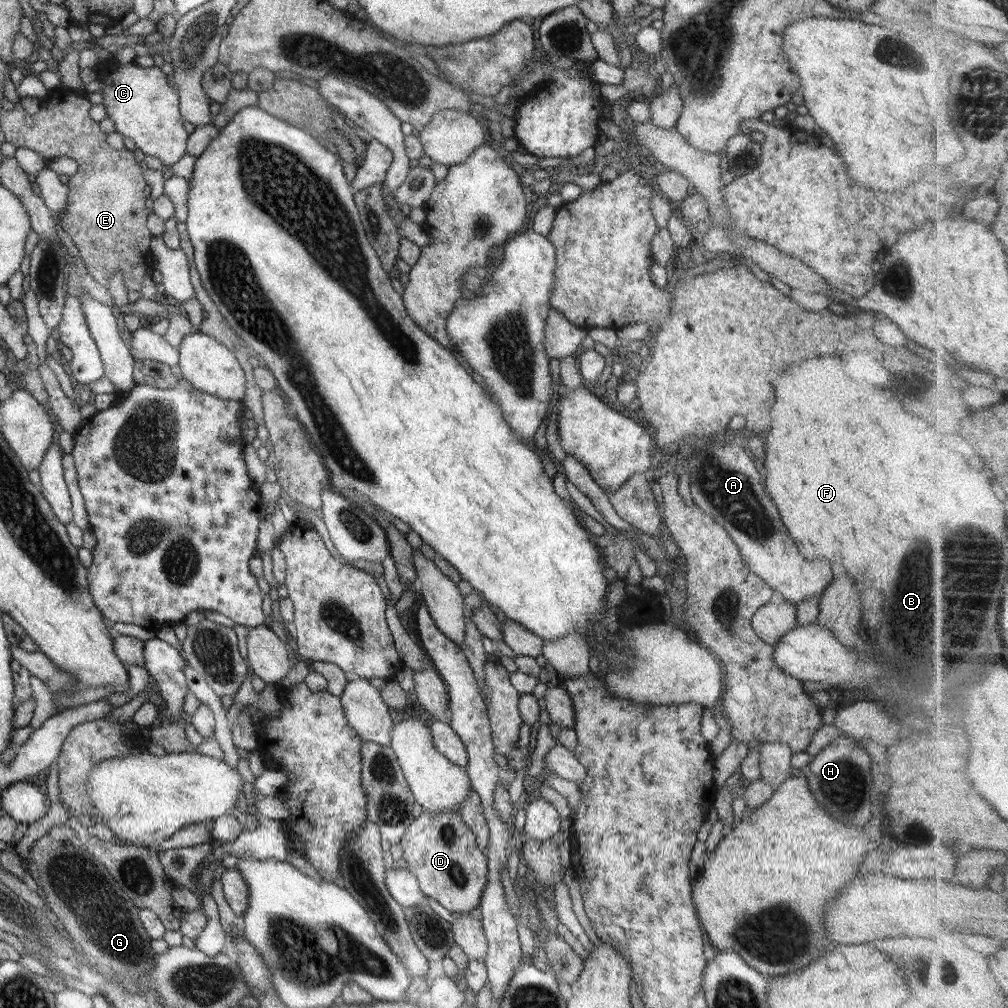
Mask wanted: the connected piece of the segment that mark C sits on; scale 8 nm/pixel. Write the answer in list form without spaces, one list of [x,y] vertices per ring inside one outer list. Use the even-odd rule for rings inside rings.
[[[111,59],[98,61],[94,67],[96,79],[101,81],[105,114],[113,122],[114,132],[129,138],[143,155],[157,158],[164,168],[186,154],[188,134],[181,125],[178,96],[165,78],[139,78],[141,68],[131,64],[117,65]]]

